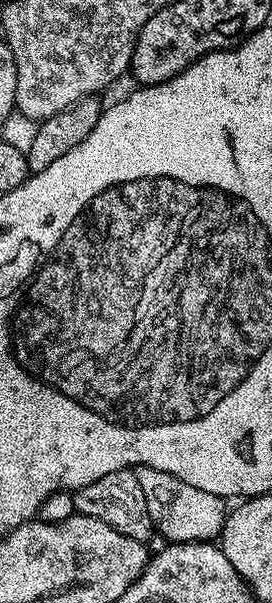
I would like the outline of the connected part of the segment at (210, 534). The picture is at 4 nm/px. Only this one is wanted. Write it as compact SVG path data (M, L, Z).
M139 465L133 472L136 475L136 483L140 483L140 491L144 491L144 499L148 503L148 515L155 530L159 534L162 532L167 542L210 543L221 534L228 512L227 502L223 498L208 491L200 491L200 487L192 487L192 483L184 483L184 479L176 479L176 475L168 475L152 467Z

